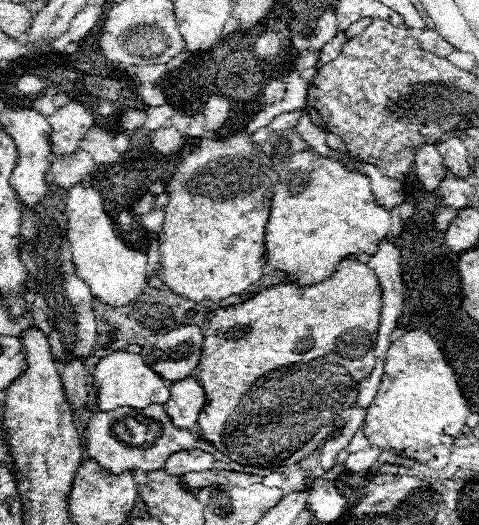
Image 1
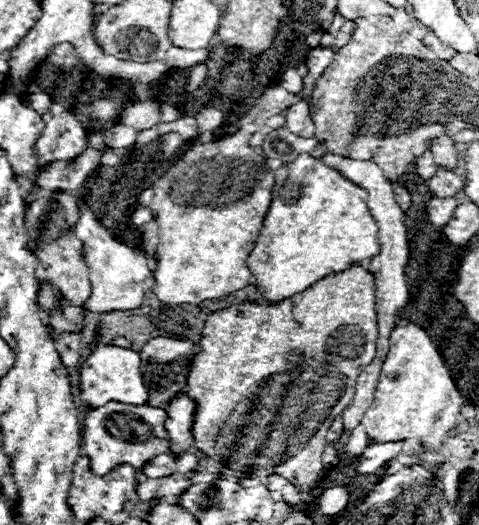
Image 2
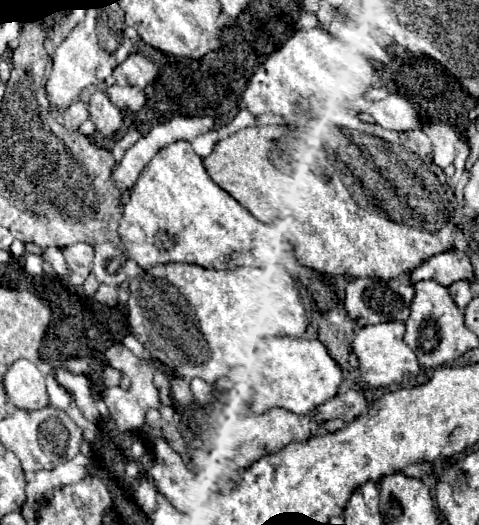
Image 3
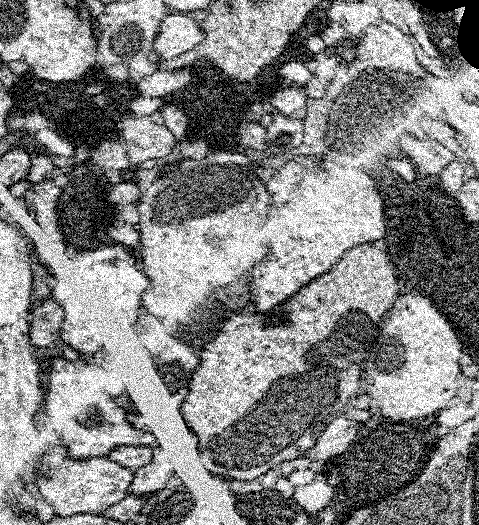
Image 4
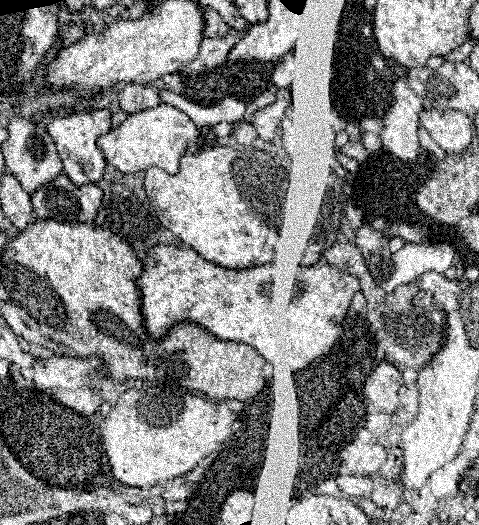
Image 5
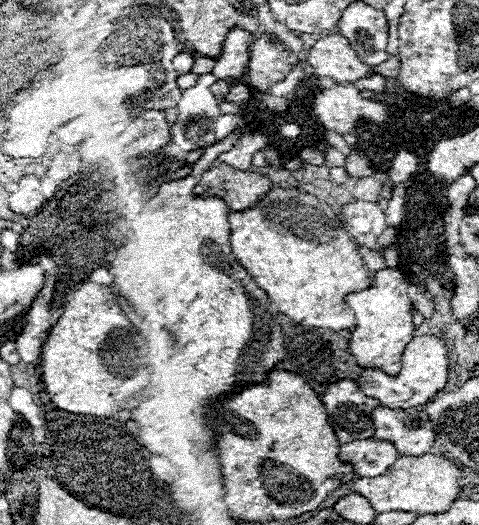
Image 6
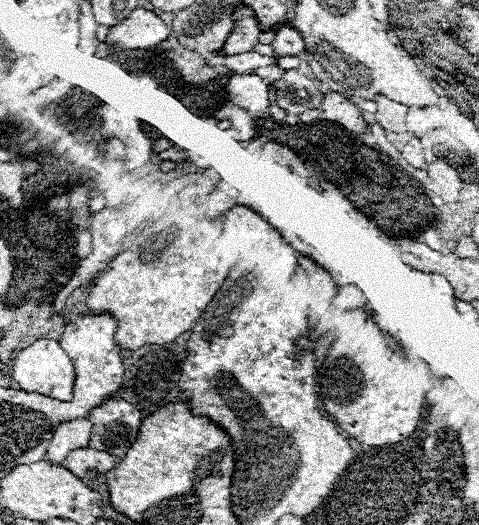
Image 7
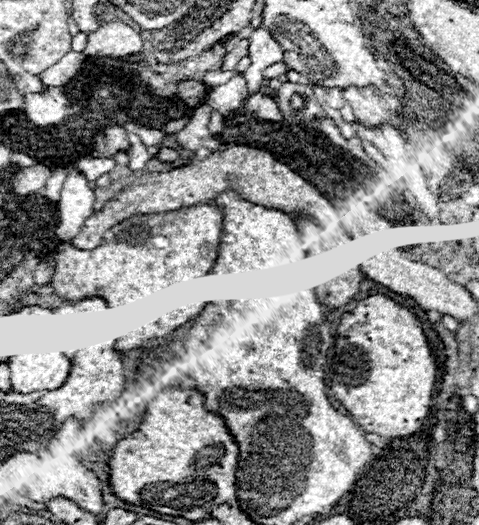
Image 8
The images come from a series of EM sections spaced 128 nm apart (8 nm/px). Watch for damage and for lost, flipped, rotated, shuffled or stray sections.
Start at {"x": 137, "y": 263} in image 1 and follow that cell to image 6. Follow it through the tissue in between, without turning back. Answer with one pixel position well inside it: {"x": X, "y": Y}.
{"x": 383, "y": 315}

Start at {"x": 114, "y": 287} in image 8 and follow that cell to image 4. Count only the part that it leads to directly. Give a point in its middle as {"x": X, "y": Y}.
{"x": 198, "y": 224}

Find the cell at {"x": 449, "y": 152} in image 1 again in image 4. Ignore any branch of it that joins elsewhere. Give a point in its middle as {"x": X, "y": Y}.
{"x": 439, "y": 132}

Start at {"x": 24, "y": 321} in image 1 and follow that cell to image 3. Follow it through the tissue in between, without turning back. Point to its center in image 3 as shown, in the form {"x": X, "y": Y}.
{"x": 365, "y": 523}

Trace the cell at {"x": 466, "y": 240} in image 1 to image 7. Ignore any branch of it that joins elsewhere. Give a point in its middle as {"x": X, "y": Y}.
{"x": 444, "y": 182}

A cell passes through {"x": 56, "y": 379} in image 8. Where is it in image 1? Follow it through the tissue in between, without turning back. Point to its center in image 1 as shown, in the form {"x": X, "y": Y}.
{"x": 124, "y": 380}

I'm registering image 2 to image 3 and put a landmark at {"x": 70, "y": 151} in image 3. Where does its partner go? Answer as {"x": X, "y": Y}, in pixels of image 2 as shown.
{"x": 400, "y": 134}

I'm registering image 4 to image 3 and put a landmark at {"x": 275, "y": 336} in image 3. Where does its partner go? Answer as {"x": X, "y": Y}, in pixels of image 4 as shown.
{"x": 152, "y": 275}

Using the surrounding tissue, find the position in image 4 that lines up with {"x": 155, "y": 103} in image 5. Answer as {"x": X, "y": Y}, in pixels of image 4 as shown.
{"x": 53, "y": 301}

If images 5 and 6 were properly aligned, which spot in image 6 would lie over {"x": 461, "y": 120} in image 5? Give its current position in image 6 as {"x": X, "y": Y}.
{"x": 327, "y": 38}

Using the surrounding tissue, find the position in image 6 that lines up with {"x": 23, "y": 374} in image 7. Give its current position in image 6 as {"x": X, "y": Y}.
{"x": 454, "y": 364}

